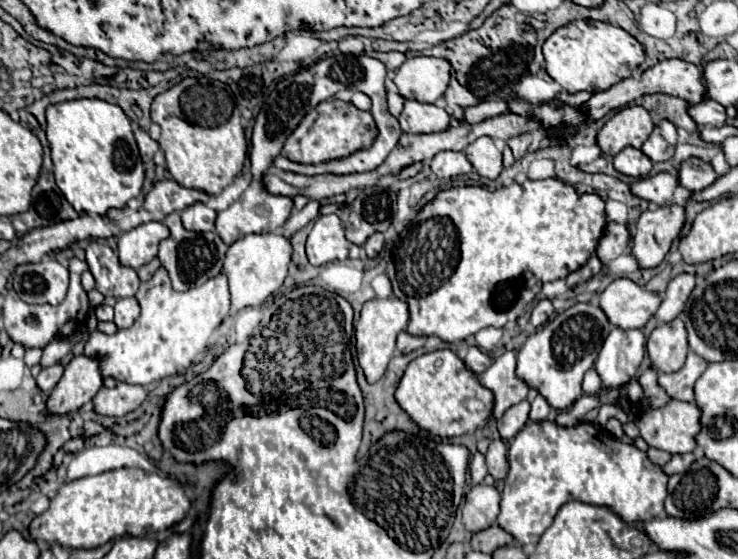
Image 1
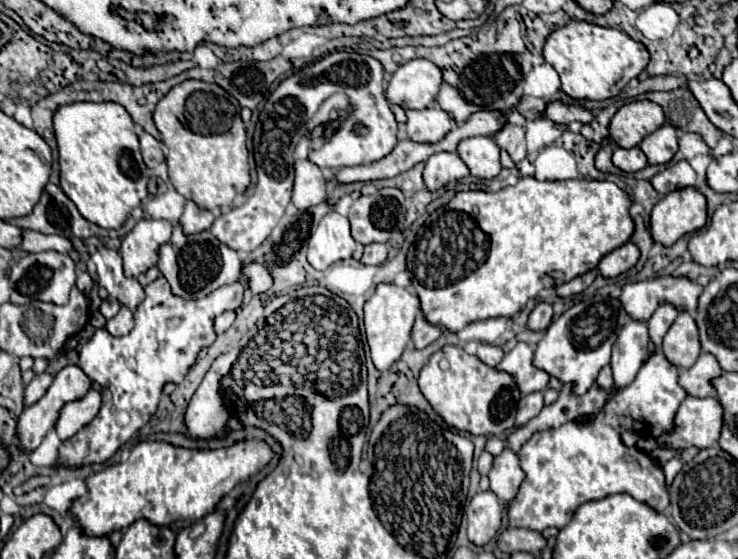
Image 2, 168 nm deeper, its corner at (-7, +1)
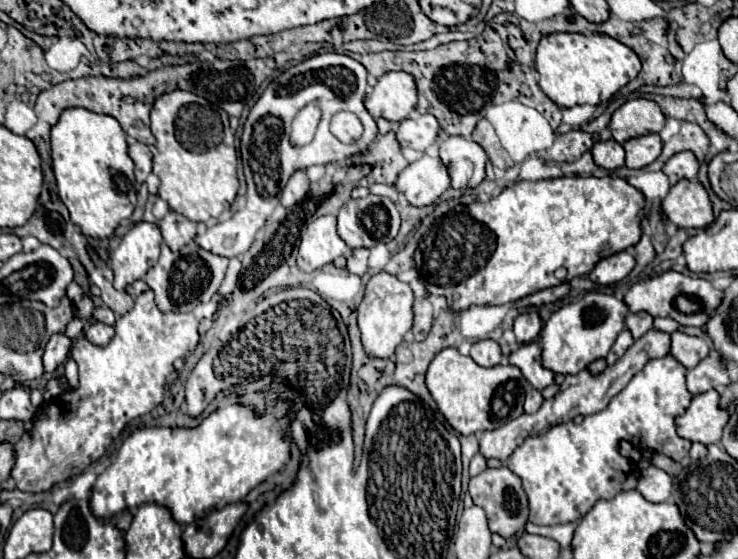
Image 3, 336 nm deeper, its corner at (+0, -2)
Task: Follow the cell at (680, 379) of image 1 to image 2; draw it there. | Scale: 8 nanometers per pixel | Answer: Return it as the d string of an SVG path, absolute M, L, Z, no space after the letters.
M701 353L697 363L689 369L679 371L679 385L693 397L713 395L711 379L721 375L721 367L711 353Z

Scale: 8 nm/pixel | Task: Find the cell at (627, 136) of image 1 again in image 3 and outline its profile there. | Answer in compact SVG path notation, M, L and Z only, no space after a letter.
M636 98L620 106L610 120L612 138L620 144L624 144L630 138L644 136L644 134L658 134L666 124L666 116L654 104L646 98Z

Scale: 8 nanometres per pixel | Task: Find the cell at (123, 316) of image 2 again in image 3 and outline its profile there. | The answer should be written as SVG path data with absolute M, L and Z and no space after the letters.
M102 322L88 326L88 330L84 332L84 338L94 346L106 346L112 340L112 336L114 336L114 328Z

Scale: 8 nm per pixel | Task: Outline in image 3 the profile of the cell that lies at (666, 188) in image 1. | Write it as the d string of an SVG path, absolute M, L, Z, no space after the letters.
M680 152L678 156L672 156L664 164L662 172L670 178L670 184L676 184L682 178L696 180L698 168L700 168L700 164L698 164L698 160L696 160L696 156L692 152Z

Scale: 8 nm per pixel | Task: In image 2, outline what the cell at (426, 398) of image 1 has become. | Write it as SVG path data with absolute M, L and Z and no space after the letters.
M445 345L443 349L439 349L437 353L429 357L429 363L421 369L421 375L419 375L419 389L423 397L431 403L435 413L441 415L447 425L459 431L469 431L473 435L497 435L499 437L507 429L515 427L515 407L521 395L511 375L485 365L479 357L465 353L457 345Z

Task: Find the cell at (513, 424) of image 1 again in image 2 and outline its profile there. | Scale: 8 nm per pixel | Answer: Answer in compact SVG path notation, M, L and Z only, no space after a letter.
M531 393L521 397L519 405L517 405L517 421L515 425L527 425L527 421L531 421L533 417L537 417L537 413L541 413L543 409L543 393Z

